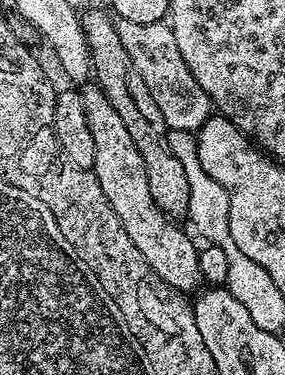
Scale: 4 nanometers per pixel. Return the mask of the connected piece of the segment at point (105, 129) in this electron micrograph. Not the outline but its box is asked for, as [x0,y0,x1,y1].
[79,83,202,295]

